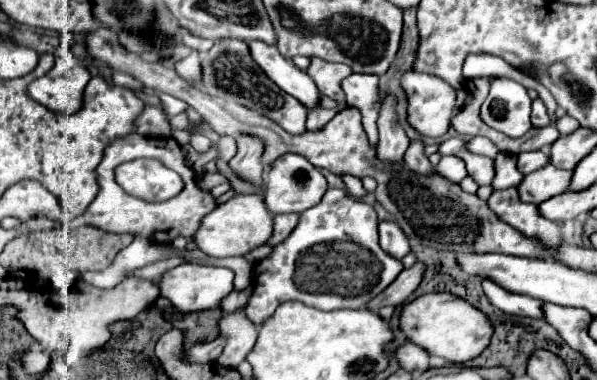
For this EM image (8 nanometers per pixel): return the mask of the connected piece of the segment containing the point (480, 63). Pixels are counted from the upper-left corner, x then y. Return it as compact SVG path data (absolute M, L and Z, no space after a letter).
M471 54L465 58L463 64L463 78L475 78L475 76L505 76L519 80L525 88L533 88L537 82L531 78L525 78L521 72L517 72L511 64L501 60L499 56L491 54Z

